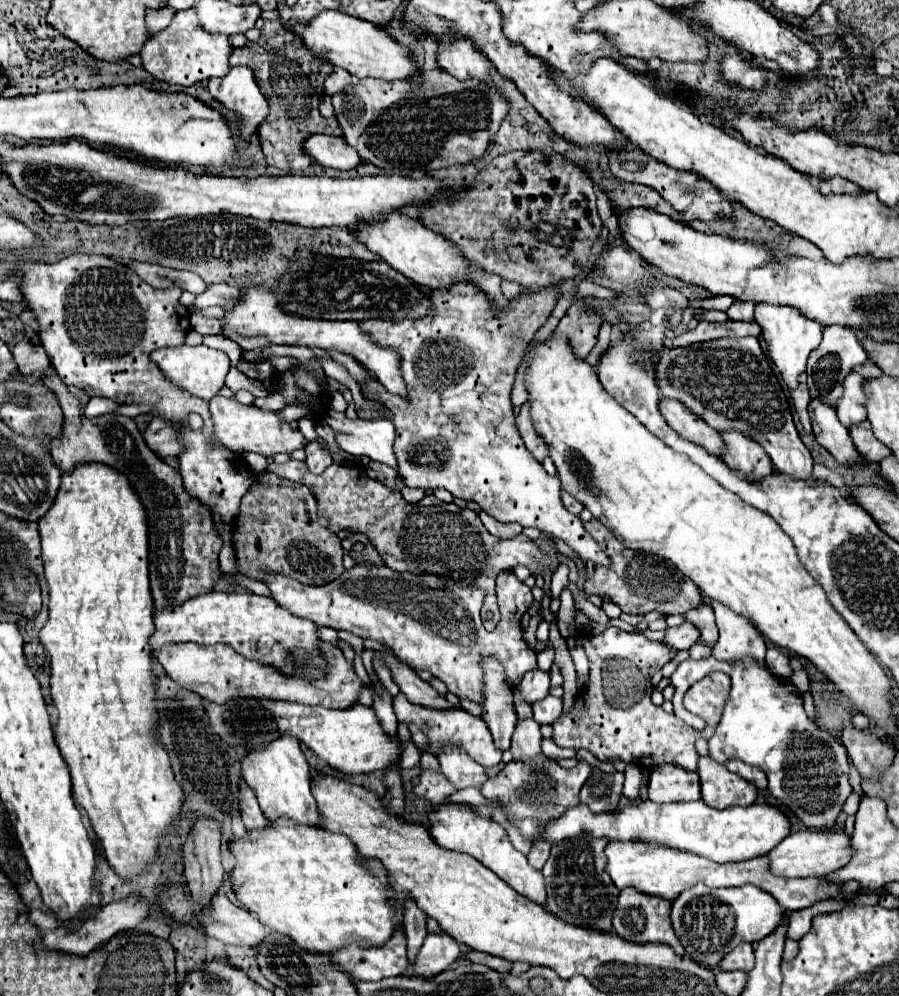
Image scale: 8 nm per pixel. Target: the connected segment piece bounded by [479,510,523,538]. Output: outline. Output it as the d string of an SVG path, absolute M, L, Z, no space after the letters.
M483 510L479 512L479 518L481 518L481 522L485 524L485 528L487 528L493 536L497 536L497 538L513 538L513 536L521 534L521 530L523 530L519 524L503 524L503 522L497 522L495 518L487 516Z

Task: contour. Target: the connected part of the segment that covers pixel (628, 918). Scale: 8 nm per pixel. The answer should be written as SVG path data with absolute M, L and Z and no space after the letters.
M625 888L619 894L619 902L617 902L617 908L613 914L613 928L621 938L625 938L629 942L663 942L663 944L673 946L675 952L679 956L683 956L685 948L681 946L679 938L675 938L675 930L671 926L669 914L671 914L669 900L649 896L649 894L643 894L639 890L633 890L633 888Z

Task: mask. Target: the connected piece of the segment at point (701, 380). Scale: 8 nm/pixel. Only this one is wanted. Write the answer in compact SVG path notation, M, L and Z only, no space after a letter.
M755 336L717 338L685 348L665 350L657 364L657 382L663 398L683 402L717 432L733 428L759 442L777 472L801 480L813 478L811 452L797 434L783 386Z

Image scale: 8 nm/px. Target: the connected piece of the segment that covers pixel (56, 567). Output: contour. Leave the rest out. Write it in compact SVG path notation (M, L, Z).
M83 462L77 464L73 472L63 474L59 494L51 506L51 510L39 520L39 534L41 534L41 546L43 546L43 564L45 564L45 578L49 584L49 620L45 628L41 630L41 644L45 646L51 662L51 696L53 704L59 712L57 722L57 746L61 750L63 760L69 766L71 772L71 784L73 784L73 796L75 800L85 808L91 826L101 840L105 858L109 866L121 876L121 878L135 878L145 872L145 866L151 864L157 858L157 846L159 840L165 836L165 830L173 824L175 818L179 818L181 804L183 804L183 790L175 782L169 766L167 752L163 746L155 744L155 722L157 722L157 710L155 710L155 696L151 694L151 648L149 648L149 636L153 634L153 596L149 588L149 530L147 530L147 514L143 510L143 502L139 502L139 496L135 494L131 482L125 478L125 474L113 470L111 466L103 466L101 462Z

